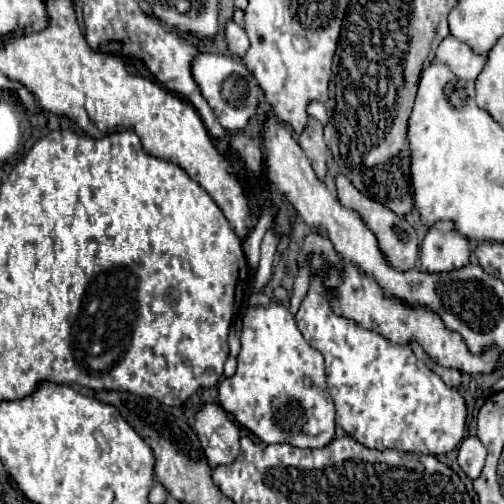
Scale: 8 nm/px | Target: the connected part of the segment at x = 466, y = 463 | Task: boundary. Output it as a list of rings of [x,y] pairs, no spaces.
[[[467,436],[459,446],[459,466],[471,480],[475,480],[481,474],[485,456],[487,450],[477,436]]]

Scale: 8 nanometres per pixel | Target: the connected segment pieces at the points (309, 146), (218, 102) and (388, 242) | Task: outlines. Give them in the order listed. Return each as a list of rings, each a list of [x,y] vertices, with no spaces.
[[[309,118],[307,128],[299,136],[299,144],[301,144],[303,152],[307,154],[307,158],[311,160],[317,178],[323,180],[325,178],[325,172],[327,172],[327,166],[325,166],[327,144],[323,140],[323,126],[321,126],[321,122],[317,122],[315,118]]]
[[[201,52],[193,58],[191,72],[193,72],[193,78],[203,98],[209,102],[213,114],[217,116],[219,124],[227,130],[243,130],[247,126],[247,120],[255,116],[255,108],[259,106],[259,94],[261,94],[261,88],[255,76],[251,76],[251,72],[247,70],[247,66],[227,56],[215,56],[215,54]]]
[[[337,174],[337,194],[339,194],[339,202],[345,206],[345,208],[351,208],[359,214],[359,218],[363,220],[363,224],[375,234],[377,238],[377,246],[379,250],[383,252],[387,264],[391,268],[395,268],[397,272],[407,272],[411,268],[417,266],[417,250],[419,250],[419,240],[417,240],[417,232],[413,230],[413,226],[401,218],[401,216],[395,216],[389,208],[385,208],[383,204],[379,202],[373,202],[371,198],[363,196],[343,174]]]

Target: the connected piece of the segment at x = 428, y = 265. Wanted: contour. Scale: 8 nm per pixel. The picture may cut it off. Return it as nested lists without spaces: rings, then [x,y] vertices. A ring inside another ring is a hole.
[[[439,222],[427,232],[427,236],[421,244],[421,270],[429,272],[429,274],[459,270],[469,264],[469,254],[471,254],[469,240],[465,236],[461,236],[459,232],[455,232],[451,222]]]

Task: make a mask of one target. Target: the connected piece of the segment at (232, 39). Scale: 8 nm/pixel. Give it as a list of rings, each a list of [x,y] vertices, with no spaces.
[[[235,22],[227,24],[227,42],[229,42],[231,52],[239,54],[239,56],[243,56],[243,52],[247,52],[247,48],[249,48],[249,38],[247,38],[245,30],[241,26],[237,26]]]

